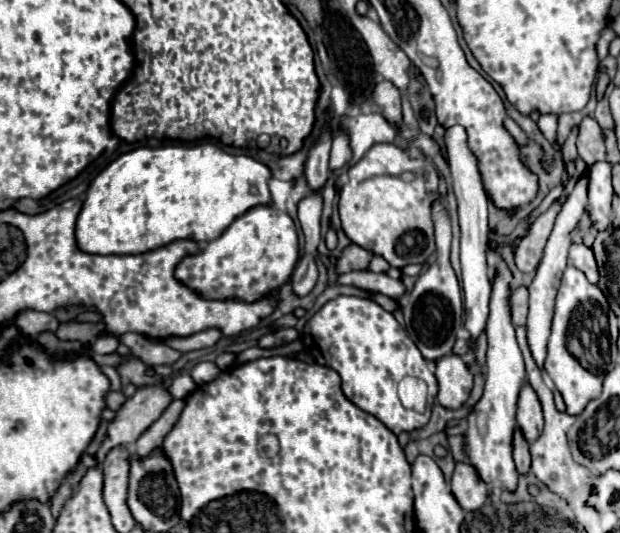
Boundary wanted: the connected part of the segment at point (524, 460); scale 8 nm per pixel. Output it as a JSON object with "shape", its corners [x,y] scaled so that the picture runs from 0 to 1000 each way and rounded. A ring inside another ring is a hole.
{"shape":[[[839,809],[829,812],[829,869],[835,876],[835,887],[855,887],[855,846],[845,816]]]}

